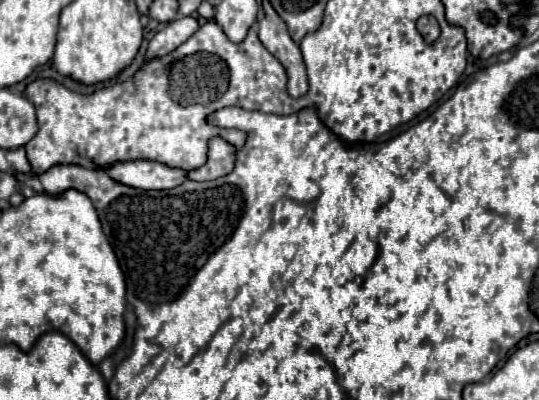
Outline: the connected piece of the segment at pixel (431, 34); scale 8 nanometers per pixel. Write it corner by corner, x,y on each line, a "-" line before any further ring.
422,16
418,20
418,32
422,34
426,44
434,44
440,36
440,28
438,28
438,22
434,20
434,16

